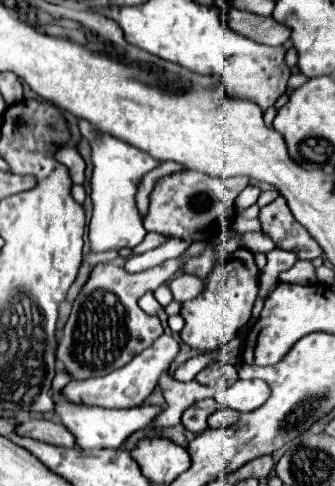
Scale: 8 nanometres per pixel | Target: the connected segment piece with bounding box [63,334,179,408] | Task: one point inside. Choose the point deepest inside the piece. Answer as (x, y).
(129, 386)

